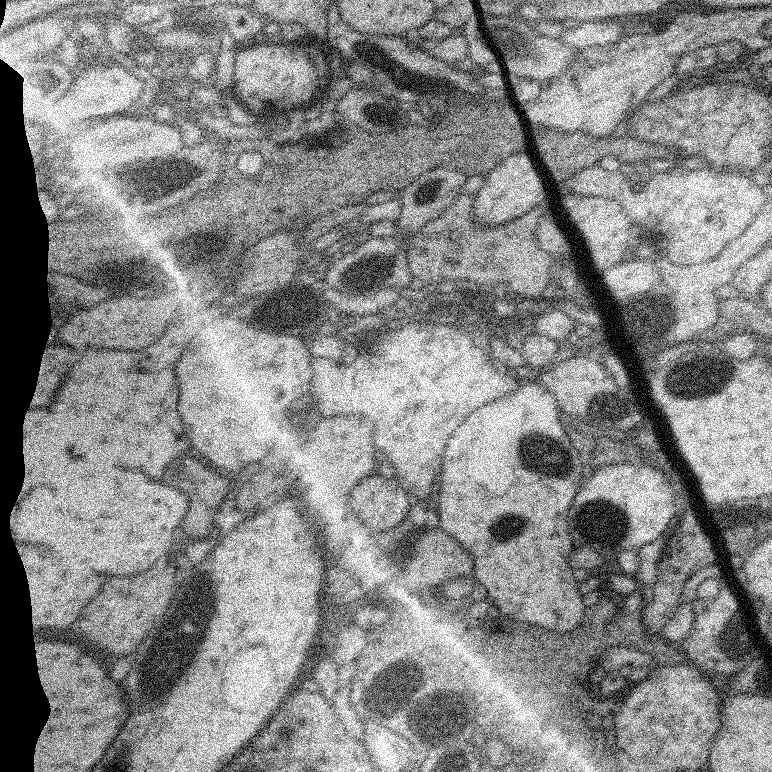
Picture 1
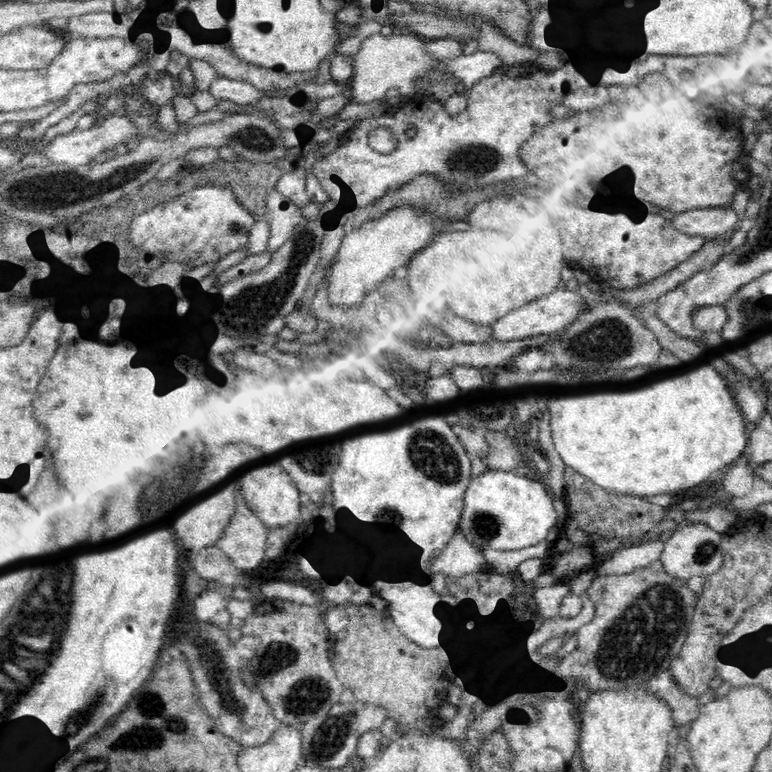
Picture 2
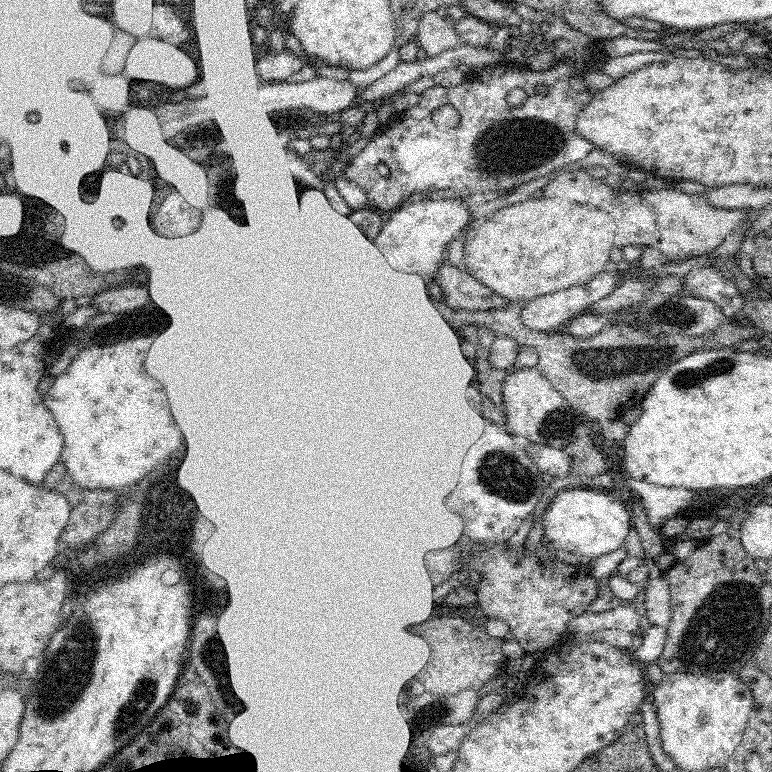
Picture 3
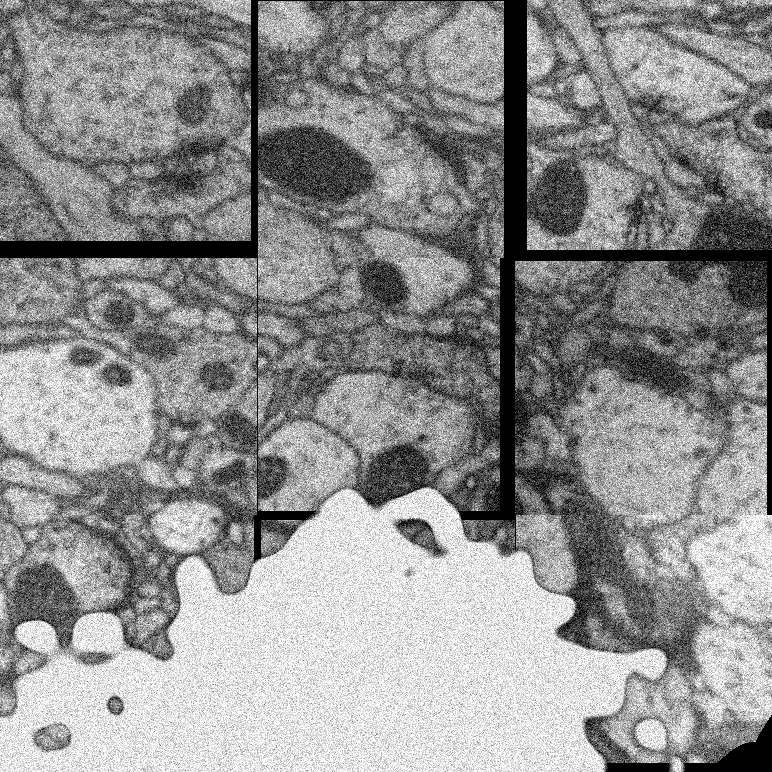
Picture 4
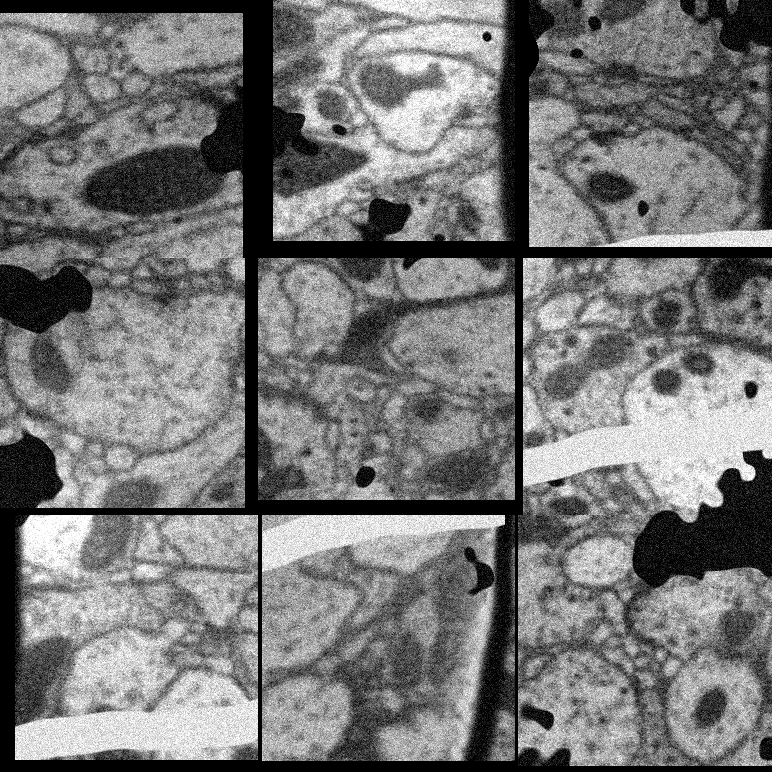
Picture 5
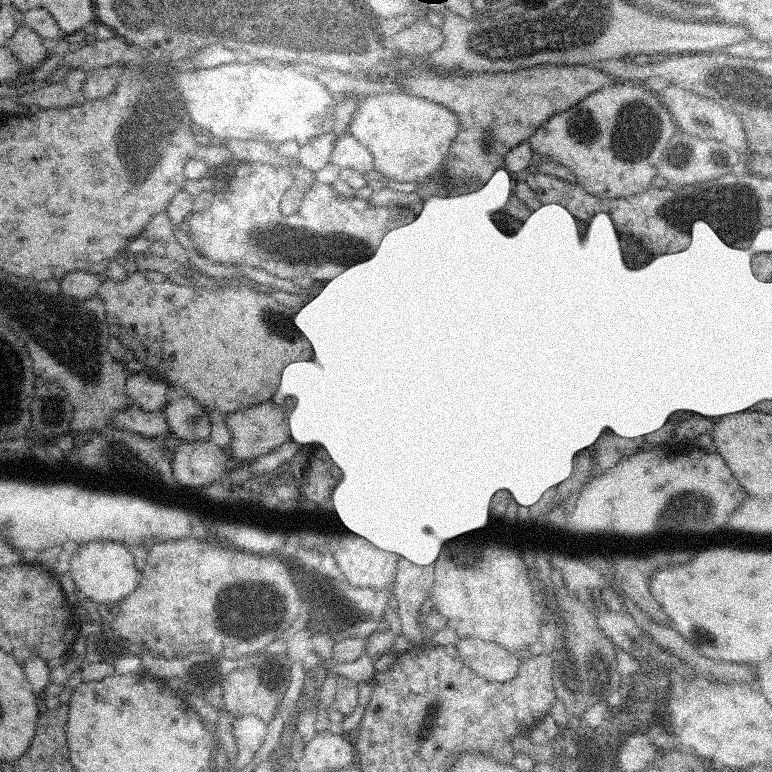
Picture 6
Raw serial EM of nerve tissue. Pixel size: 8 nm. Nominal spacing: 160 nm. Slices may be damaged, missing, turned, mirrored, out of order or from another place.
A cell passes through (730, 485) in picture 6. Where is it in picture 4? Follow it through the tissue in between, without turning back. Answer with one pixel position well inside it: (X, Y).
(637, 451)

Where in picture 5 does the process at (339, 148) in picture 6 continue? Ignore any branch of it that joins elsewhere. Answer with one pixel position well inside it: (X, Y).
(45, 112)

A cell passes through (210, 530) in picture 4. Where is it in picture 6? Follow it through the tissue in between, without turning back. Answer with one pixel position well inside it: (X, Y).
(108, 574)

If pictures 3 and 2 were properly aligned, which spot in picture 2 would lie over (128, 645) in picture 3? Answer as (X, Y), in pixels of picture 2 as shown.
(92, 629)

